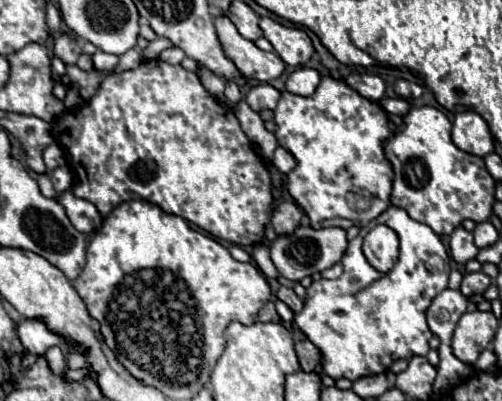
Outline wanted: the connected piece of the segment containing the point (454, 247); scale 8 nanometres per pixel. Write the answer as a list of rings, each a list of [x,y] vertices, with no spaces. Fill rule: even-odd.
[[[457,227],[451,237],[449,237],[449,249],[451,249],[451,255],[457,263],[467,263],[471,259],[477,257],[479,249],[477,245],[473,245],[473,235],[469,231],[465,231],[463,227]]]

